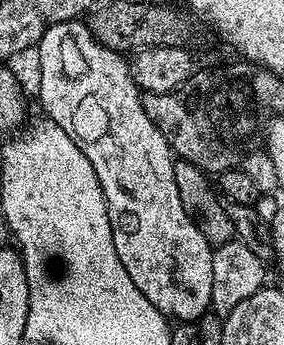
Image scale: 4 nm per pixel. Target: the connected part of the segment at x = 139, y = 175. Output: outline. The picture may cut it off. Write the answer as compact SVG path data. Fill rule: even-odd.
M81 19L60 21L49 26L37 42L35 52L41 56L41 82L37 85L37 93L49 116L46 118L61 128L73 140L75 147L87 155L91 167L95 167L95 175L103 187L115 251L119 257L155 257L153 265L151 261L145 261L145 267L139 269L143 273L141 277L149 279L149 289L143 290L143 295L147 295L149 302L166 319L174 322L194 321L205 316L210 312L211 299L205 299L206 303L199 307L199 287L195 287L195 279L199 273L199 257L213 257L214 246L201 234L197 222L189 218L183 199L179 199L173 166L175 154L159 127L147 119L147 111L141 102L143 93L130 73L130 62L122 54L98 43L91 35L88 24ZM183 263L191 267L181 273L181 279L179 265Z

